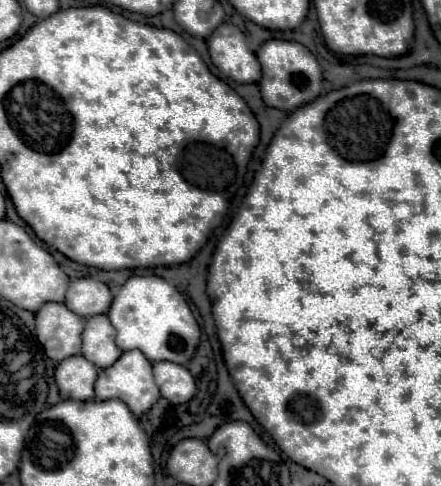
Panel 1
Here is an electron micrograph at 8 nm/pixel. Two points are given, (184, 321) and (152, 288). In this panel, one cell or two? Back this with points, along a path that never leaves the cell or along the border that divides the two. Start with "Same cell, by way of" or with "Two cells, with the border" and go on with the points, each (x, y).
Same cell, by way of (179, 324)

